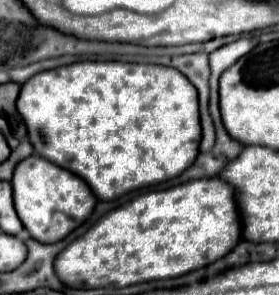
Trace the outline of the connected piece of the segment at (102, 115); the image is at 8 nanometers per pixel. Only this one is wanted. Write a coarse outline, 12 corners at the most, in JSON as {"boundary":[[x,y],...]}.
{"boundary":[[78,61],[16,107],[36,153],[102,201],[198,155],[174,67]]}

